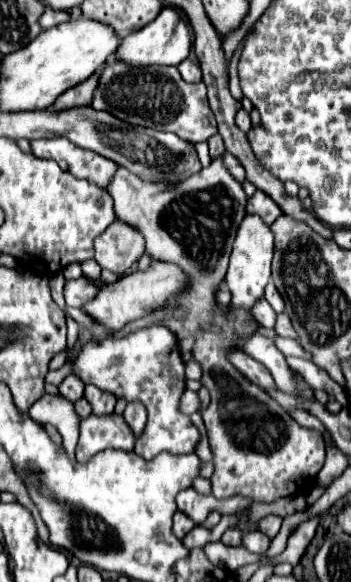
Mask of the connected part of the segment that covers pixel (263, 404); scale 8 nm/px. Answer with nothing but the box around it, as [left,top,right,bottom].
[192,335,326,503]

